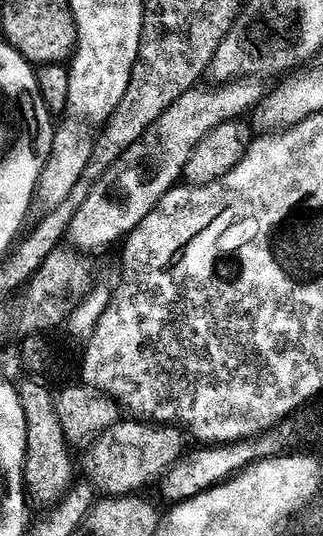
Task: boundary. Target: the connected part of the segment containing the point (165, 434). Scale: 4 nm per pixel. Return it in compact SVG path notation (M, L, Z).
M118 420L108 427L97 443L98 452L92 458L97 489L106 496L135 495L156 480L160 481L168 471L183 459L184 436L175 425L156 425L142 420L123 422Z

